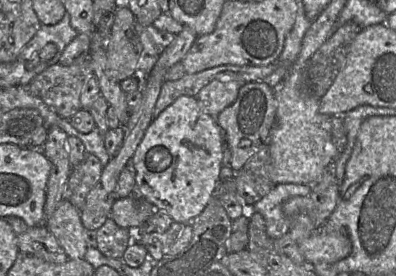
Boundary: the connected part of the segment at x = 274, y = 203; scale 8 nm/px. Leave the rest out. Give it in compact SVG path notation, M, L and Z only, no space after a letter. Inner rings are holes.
M277 184L262 199L247 209L257 211L264 217L266 232L272 240L275 240L290 229L290 221L283 212L283 203L291 197L307 196L310 193L311 186L306 184Z

